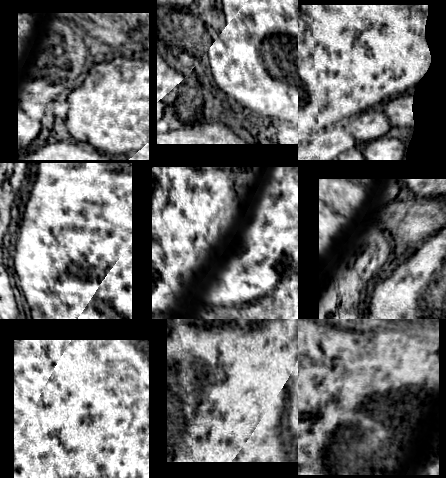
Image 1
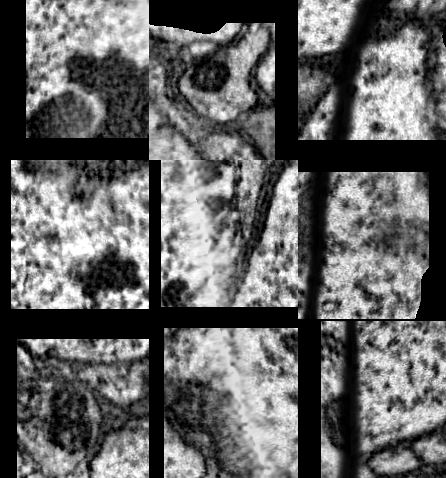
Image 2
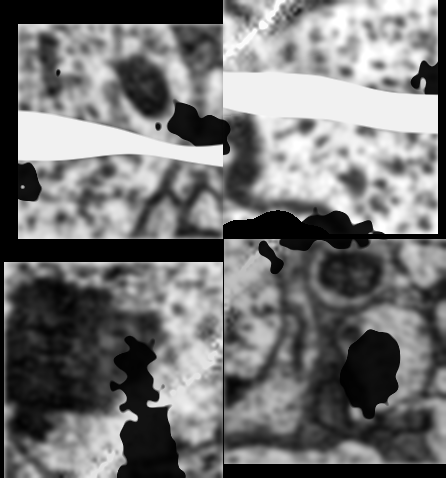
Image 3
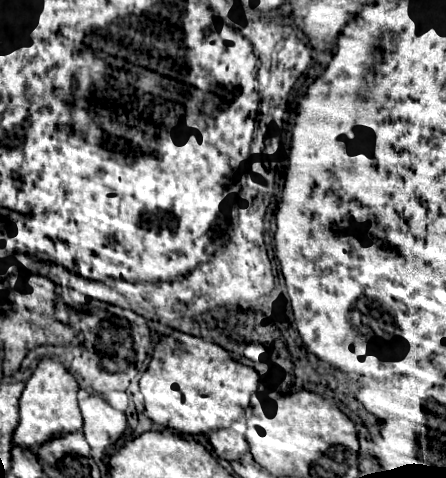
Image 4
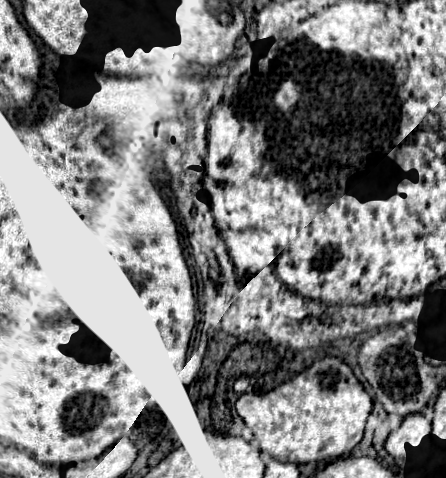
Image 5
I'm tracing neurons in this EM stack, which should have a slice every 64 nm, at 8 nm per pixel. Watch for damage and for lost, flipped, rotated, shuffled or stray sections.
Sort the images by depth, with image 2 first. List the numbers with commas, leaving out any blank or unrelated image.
2, 1, 4, 3, 5

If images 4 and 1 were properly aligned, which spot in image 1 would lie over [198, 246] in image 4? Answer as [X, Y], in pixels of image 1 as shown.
[264, 277]

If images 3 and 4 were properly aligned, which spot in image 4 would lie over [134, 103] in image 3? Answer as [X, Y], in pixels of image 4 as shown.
[386, 309]

